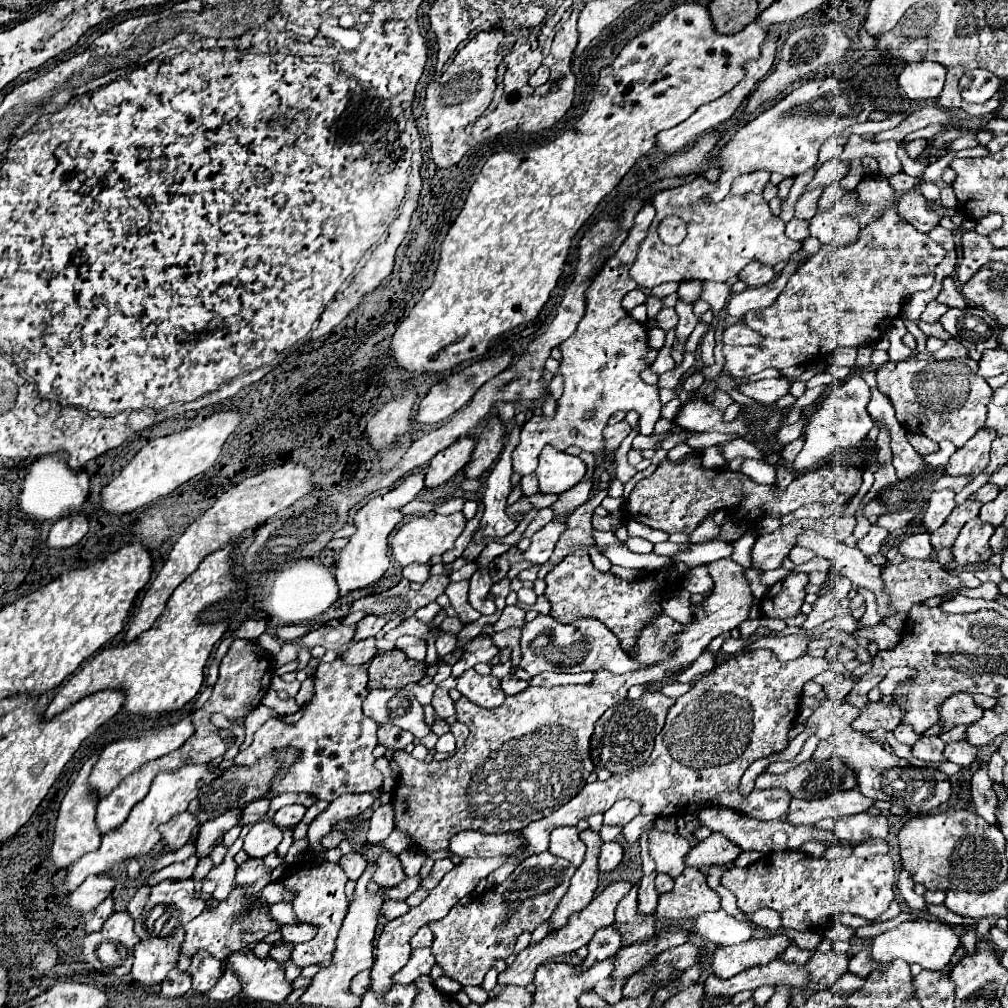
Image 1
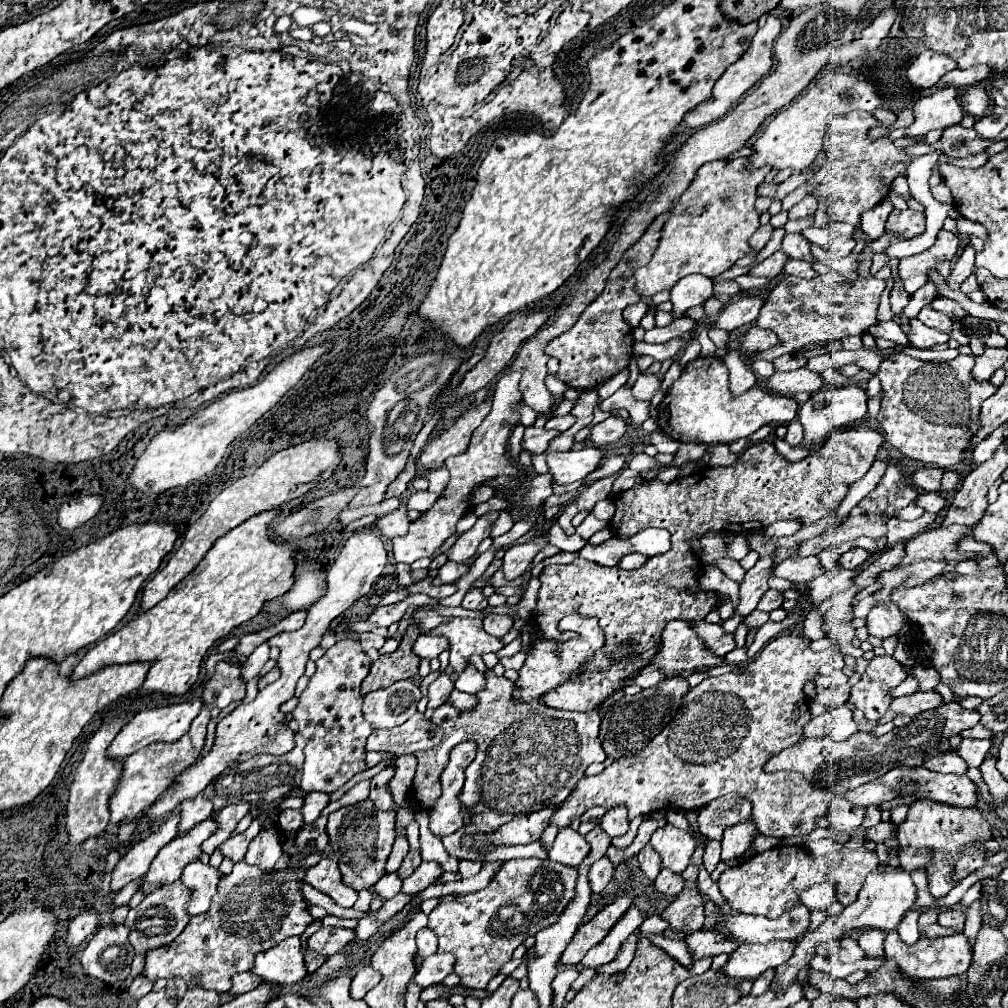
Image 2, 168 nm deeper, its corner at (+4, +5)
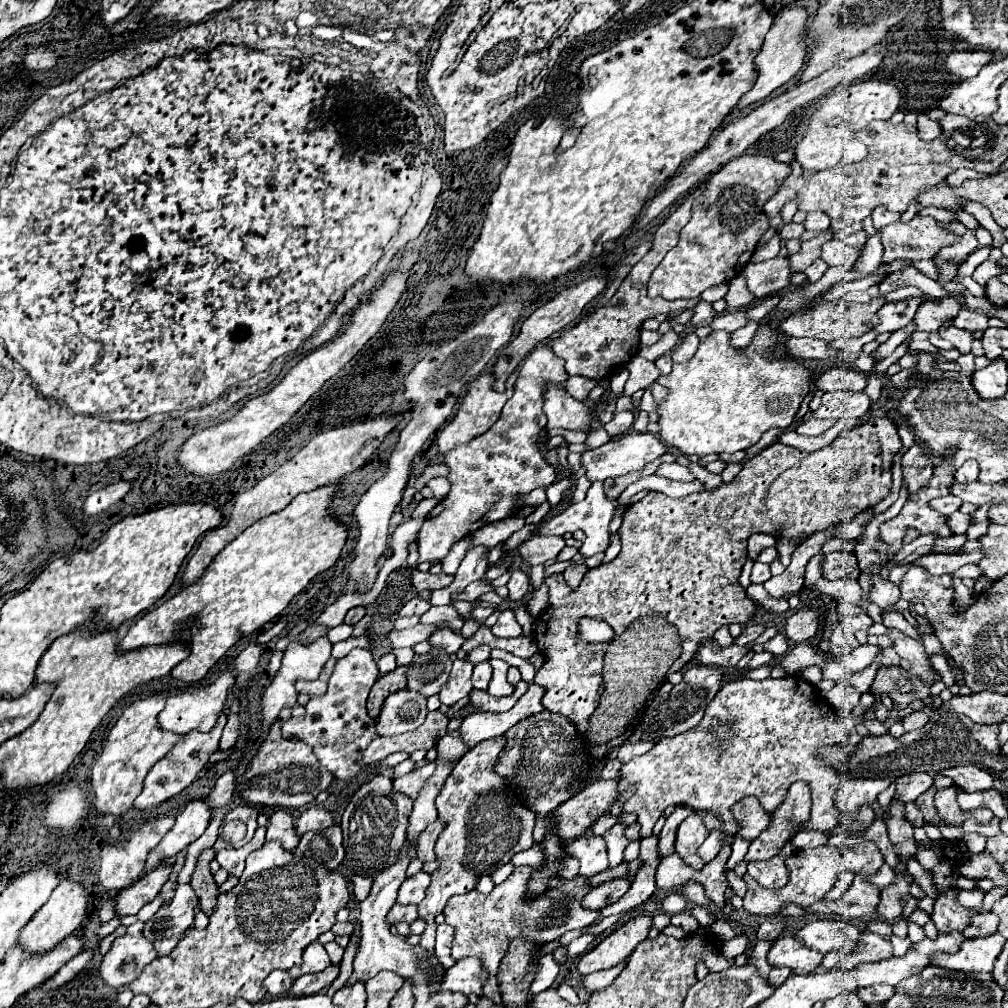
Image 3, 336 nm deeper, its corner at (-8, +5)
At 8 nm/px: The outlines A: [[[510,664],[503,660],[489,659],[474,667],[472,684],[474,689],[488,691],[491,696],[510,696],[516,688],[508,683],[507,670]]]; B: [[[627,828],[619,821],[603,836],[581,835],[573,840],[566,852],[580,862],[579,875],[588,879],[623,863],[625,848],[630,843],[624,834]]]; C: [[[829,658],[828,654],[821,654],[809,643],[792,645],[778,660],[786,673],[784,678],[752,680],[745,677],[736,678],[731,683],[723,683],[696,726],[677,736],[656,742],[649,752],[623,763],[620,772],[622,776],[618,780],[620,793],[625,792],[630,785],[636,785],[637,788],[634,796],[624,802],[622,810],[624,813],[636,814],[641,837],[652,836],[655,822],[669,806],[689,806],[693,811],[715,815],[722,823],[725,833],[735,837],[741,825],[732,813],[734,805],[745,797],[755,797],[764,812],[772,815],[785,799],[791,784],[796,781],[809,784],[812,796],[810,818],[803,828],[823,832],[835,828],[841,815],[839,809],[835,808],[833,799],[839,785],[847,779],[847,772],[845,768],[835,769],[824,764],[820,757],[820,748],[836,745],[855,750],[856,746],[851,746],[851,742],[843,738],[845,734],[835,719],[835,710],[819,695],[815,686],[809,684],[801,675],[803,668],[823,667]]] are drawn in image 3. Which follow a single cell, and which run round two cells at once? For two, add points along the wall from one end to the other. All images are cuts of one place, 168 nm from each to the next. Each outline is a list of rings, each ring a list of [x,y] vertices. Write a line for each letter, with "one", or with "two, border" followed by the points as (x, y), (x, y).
A: two, border (488, 660), (491, 668), (491, 676), (487, 685), (488, 690)
B: two, border (602, 836), (607, 852), (610, 867)
C: one

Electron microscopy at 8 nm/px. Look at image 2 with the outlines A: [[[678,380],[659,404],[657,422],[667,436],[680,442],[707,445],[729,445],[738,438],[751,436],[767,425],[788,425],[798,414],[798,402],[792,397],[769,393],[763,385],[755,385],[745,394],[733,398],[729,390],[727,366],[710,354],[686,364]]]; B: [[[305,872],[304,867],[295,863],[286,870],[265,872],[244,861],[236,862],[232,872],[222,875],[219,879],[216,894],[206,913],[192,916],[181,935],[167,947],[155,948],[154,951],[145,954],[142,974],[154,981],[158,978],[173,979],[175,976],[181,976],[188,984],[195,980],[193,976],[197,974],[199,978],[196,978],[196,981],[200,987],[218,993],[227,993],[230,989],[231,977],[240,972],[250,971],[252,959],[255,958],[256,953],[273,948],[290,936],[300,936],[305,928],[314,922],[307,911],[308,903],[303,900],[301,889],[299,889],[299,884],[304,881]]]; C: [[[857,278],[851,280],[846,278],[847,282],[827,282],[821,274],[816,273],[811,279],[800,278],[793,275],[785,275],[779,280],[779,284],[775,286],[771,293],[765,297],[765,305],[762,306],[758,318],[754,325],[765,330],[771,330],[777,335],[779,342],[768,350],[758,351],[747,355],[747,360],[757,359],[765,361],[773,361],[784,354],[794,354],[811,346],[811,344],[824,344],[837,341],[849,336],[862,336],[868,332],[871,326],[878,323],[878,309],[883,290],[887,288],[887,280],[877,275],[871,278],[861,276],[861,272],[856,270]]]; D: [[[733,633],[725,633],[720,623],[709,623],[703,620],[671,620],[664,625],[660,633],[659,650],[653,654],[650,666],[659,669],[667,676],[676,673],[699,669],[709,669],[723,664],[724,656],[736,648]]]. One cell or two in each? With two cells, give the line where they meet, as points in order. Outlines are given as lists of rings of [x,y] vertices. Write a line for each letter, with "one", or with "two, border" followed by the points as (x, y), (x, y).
A: one
B: one
C: one
D: two, border (688, 621), (703, 646), (715, 655), (723, 657)

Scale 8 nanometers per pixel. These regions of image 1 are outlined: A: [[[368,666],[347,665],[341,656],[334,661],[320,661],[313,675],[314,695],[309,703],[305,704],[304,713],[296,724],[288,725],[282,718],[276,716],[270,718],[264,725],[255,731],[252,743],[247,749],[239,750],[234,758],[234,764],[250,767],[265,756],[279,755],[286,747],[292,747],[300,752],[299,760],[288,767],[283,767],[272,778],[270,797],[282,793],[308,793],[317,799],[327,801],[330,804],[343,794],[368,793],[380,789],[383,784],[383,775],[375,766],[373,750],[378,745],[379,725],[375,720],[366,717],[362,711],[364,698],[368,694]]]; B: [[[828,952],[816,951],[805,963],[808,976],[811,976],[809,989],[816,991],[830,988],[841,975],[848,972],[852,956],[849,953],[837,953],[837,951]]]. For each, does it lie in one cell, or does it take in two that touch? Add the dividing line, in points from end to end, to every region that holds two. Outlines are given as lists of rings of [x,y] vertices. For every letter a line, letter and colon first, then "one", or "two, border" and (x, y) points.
A: one
B: one

